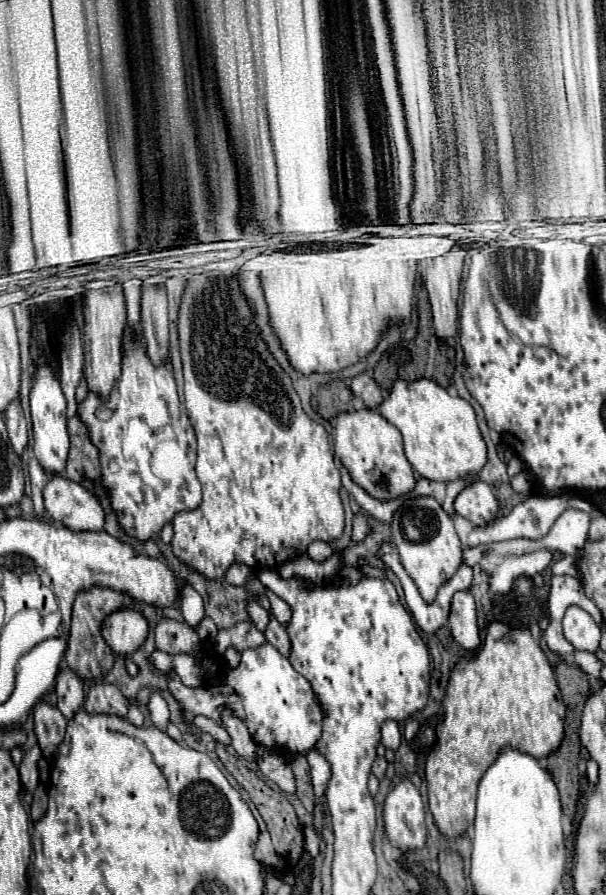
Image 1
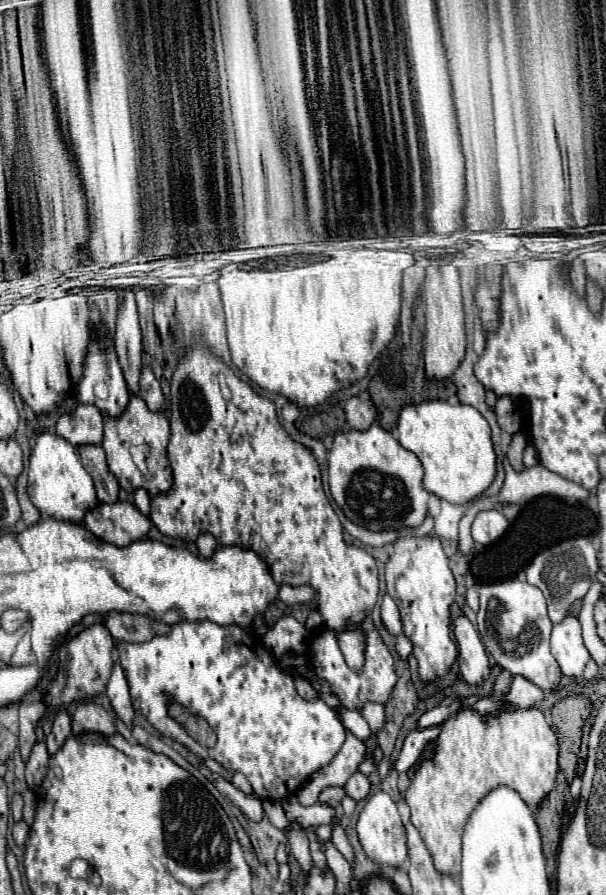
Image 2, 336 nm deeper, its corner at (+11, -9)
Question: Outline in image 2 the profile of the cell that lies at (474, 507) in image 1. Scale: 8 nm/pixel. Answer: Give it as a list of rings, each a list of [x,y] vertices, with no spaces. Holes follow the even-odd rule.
[[[497,509],[481,511],[473,521],[471,535],[473,535],[475,543],[489,545],[489,543],[497,541],[505,533],[507,527],[509,527],[509,521],[505,519],[505,515],[501,511],[497,511]]]

